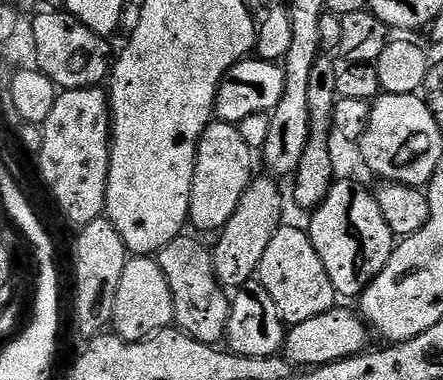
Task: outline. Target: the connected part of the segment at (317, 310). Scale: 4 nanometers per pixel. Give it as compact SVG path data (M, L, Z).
M280 227L275 231L272 243L268 243L258 263L256 281L262 284L261 292L265 300L272 306L278 320L286 327L304 323L304 319L316 319L316 315L324 315L336 305L334 288L312 247L309 232L305 228Z

